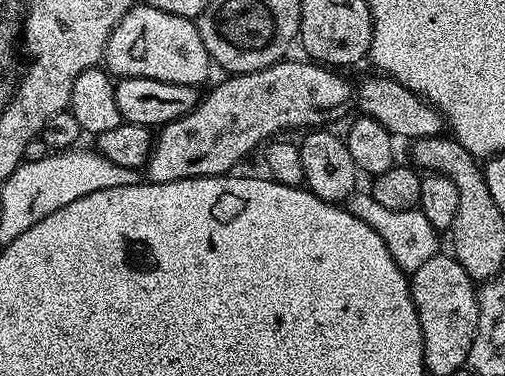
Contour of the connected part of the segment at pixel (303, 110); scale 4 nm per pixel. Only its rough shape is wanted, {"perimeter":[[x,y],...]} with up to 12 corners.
{"perimeter":[[311,59],[225,76],[155,134],[149,182],[223,177],[354,89]]}

